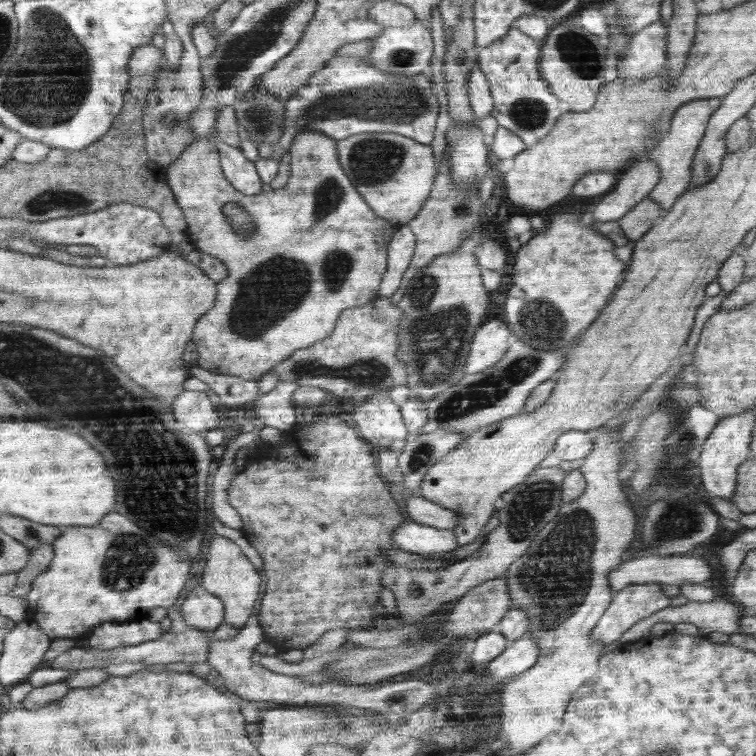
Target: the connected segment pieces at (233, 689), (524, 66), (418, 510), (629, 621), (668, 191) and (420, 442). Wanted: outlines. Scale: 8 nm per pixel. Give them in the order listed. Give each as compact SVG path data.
M249 617L248 624L244 625L232 639L222 641L205 635L205 654L209 656L208 661L212 665L212 669L218 672L218 676L224 680L229 692L243 698L243 700L250 702L252 700L272 700L276 703L297 704L299 706L319 704L338 706L344 709L364 708L366 711L387 714L390 717L406 717L420 709L422 705L439 699L439 690L431 683L422 682L422 680L383 682L375 685L340 684L338 682L312 685L312 683L304 681L302 677L278 675L276 672L263 668L259 662L255 663L251 660L256 645L264 640L264 631L262 631L257 617Z
M511 28L505 37L478 50L477 66L485 73L492 92L494 108L491 116L501 128L513 131L526 147L541 141L560 119L557 96L550 92L546 80L540 76L541 51L536 39L524 31Z
M413 494L406 500L406 518L410 518L412 522L451 531L458 523L458 514L454 510L448 510L423 496Z
M659 583L624 587L616 592L611 605L598 621L597 628L594 628L591 639L608 647L636 622L670 605L672 600L664 594Z
M721 97L694 99L682 105L672 118L672 127L669 132L659 139L653 149L650 149L648 157L660 167L661 173L658 184L648 194L648 197L654 199L656 203L660 203L662 215L668 213L673 203L686 192L687 187L690 185L690 179L692 179L690 172L692 172L694 153L697 151L698 145L704 136L712 114L720 106L721 99Z
M444 426L434 430L430 434L420 434L417 437L408 438L406 446L402 449L402 452L399 454L399 464L400 472L402 472L402 488L418 488L422 481L424 480L424 474L430 466L434 466L437 462L452 449L456 448L456 445L462 441L466 436L464 432L448 432Z

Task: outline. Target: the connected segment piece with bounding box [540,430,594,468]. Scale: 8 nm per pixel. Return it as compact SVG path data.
M569 430L558 437L556 450L548 454L540 466L548 468L558 467L562 461L580 460L586 458L588 452L594 447L588 431Z

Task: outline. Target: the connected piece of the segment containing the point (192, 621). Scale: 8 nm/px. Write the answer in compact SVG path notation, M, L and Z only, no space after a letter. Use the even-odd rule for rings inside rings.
M200 583L191 587L179 613L186 625L208 633L218 628L218 624L224 620L222 600L210 594Z

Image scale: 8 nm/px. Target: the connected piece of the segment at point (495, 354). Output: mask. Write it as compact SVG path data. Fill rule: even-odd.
M502 319L486 321L478 329L478 338L474 338L474 354L470 354L466 362L466 372L474 374L484 368L492 368L508 352L508 336L510 330Z

